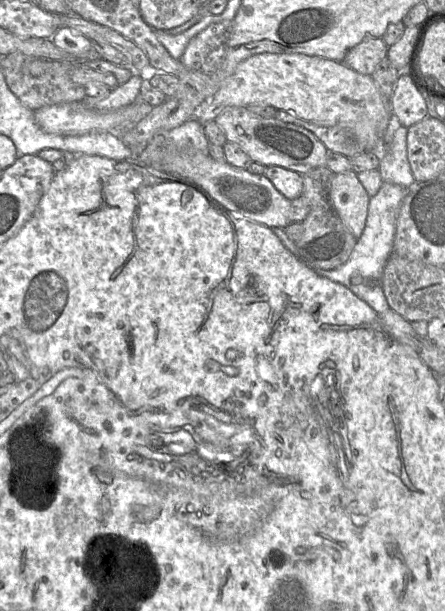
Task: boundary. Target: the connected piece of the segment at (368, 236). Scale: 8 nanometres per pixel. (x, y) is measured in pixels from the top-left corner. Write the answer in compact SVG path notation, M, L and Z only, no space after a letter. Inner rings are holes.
M383 182L378 193L371 197L368 206L368 215L366 225L362 235L357 240L356 245L346 263L332 269L323 270L315 267L313 264L301 258L297 246L285 233L284 229L271 228L278 237L282 245L288 249L302 264L315 272L316 274L328 278L329 280L340 283L348 288L355 296L366 302L378 315L389 309L389 305L384 295L381 279L385 265L392 255L393 242L396 231L396 221L402 201L407 194L407 189L400 185ZM353 274L359 274L362 277L362 283L354 285L351 283Z

